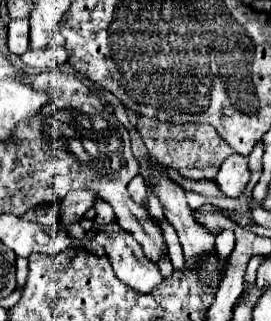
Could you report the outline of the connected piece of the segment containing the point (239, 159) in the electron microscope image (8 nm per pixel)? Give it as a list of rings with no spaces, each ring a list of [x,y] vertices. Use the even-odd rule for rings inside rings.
[[[232,154],[220,166],[216,182],[228,198],[238,198],[246,190],[250,174],[252,172],[250,172],[250,166],[248,166],[248,156]]]

